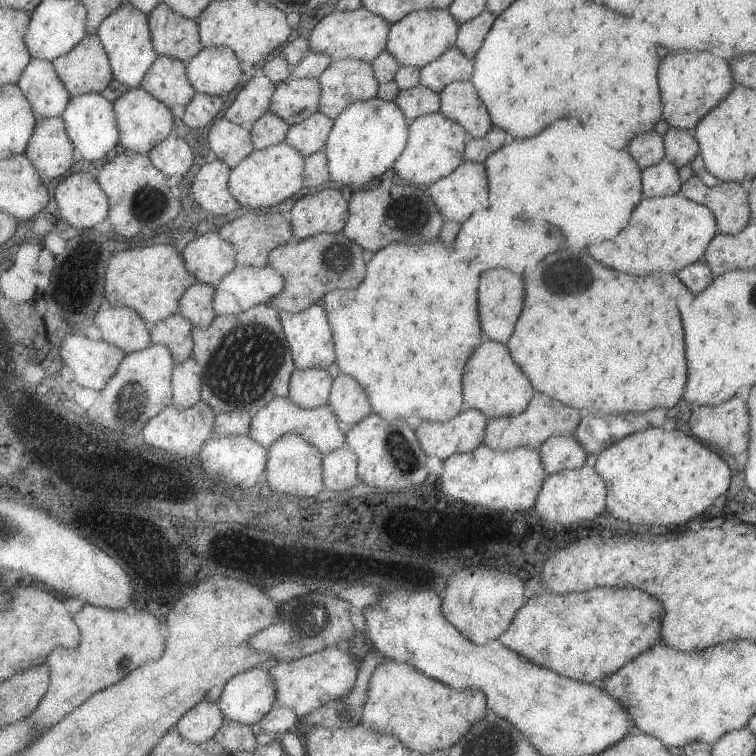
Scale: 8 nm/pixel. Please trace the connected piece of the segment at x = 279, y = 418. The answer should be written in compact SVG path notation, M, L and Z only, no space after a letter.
M281 397L273 400L273 404L269 404L267 408L262 408L261 412L257 412L252 418L253 422L249 435L259 444L265 445L265 448L271 448L272 444L289 433L303 436L310 444L319 448L323 454L348 447L346 429L340 424L336 413L329 404L315 409L303 409L290 397Z

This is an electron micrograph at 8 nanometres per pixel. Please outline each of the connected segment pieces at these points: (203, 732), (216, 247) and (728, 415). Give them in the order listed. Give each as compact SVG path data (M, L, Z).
M203 700L183 716L175 730L179 731L185 740L193 741L195 744L205 744L221 730L225 719L219 701Z
M216 230L192 240L182 253L189 272L215 287L238 265L237 249Z
M737 396L715 406L693 406L688 428L695 438L731 456L748 448L749 416L746 402Z

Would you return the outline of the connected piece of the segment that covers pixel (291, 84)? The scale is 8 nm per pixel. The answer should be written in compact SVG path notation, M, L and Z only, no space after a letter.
M292 77L277 85L270 111L293 126L319 113L321 100L322 85L319 79Z

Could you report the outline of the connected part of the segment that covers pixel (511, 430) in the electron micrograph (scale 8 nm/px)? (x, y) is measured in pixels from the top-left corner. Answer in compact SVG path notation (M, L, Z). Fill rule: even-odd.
M534 391L527 407L519 415L486 420L482 444L495 451L511 451L519 446L537 450L552 435L572 435L580 422L581 415L581 412Z

